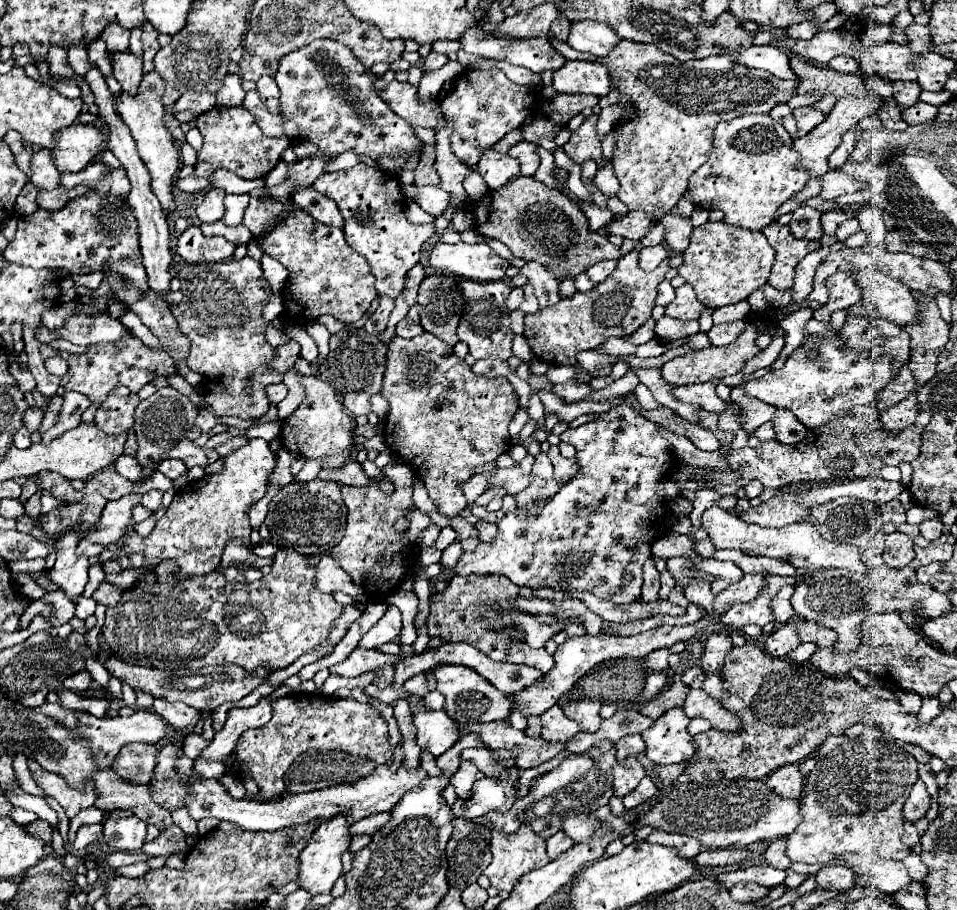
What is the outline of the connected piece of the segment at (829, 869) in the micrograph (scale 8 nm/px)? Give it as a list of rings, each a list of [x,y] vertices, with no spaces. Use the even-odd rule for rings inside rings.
[[[824,866],[816,872],[816,888],[850,890],[854,888],[854,872],[846,866]]]

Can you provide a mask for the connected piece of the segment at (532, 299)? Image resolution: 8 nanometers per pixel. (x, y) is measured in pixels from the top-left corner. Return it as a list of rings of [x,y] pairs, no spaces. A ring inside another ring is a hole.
[[[524,284],[522,290],[524,290],[524,300],[522,300],[522,304],[520,304],[520,310],[522,310],[524,314],[534,314],[534,312],[538,312],[538,304],[536,304],[536,296],[534,296],[534,292],[532,292],[532,286],[530,286],[530,284]]]

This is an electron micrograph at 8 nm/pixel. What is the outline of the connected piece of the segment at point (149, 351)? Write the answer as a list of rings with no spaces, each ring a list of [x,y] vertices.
[[[126,332],[120,340],[116,340],[112,344],[104,344],[104,342],[92,344],[88,348],[88,352],[84,352],[84,354],[72,354],[72,352],[58,350],[58,356],[66,360],[68,372],[70,372],[70,380],[64,386],[64,390],[76,390],[76,392],[84,394],[90,400],[90,404],[98,404],[98,406],[106,400],[106,396],[116,386],[126,386],[132,392],[138,392],[144,384],[152,382],[154,376],[168,378],[168,376],[176,374],[172,358],[166,352],[144,346],[144,342],[140,338],[136,338],[132,332]]]

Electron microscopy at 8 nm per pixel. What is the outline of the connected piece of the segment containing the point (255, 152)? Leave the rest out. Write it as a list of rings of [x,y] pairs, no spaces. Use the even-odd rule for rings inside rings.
[[[216,106],[204,114],[200,114],[196,118],[196,126],[202,132],[204,144],[198,152],[194,172],[176,182],[176,186],[182,192],[190,192],[190,194],[202,192],[210,182],[208,176],[214,174],[218,168],[226,168],[226,170],[230,170],[246,180],[264,178],[280,162],[280,154],[290,146],[290,138],[286,138],[286,136],[266,138],[260,132],[260,128],[256,126],[256,122],[252,120],[252,114],[248,114],[248,110],[244,110],[242,106],[238,106],[238,108]]]

